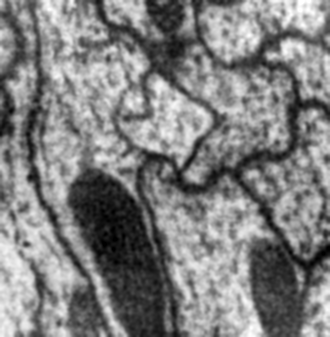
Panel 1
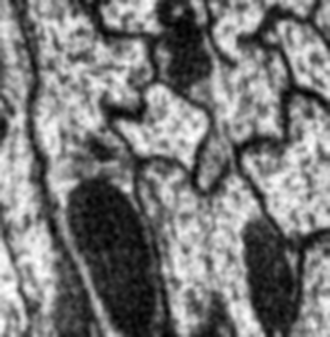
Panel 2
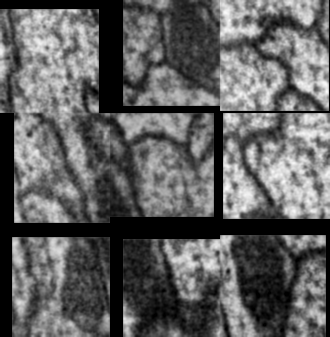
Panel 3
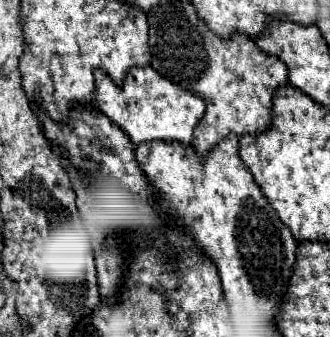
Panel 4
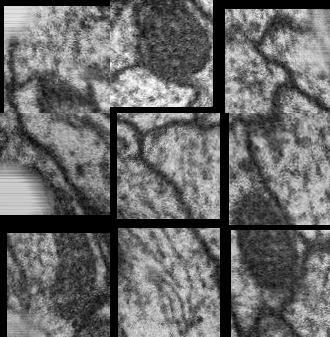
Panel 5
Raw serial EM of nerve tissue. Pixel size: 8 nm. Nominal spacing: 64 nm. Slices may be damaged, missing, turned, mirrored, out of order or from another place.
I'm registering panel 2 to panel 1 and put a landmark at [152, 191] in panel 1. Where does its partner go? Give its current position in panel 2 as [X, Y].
[157, 201]

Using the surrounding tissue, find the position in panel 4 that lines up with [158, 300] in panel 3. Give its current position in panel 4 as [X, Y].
[146, 286]

